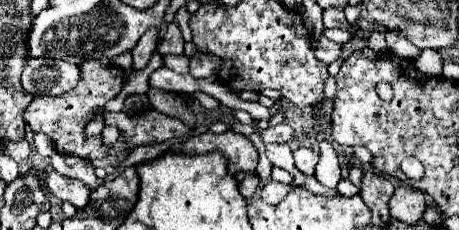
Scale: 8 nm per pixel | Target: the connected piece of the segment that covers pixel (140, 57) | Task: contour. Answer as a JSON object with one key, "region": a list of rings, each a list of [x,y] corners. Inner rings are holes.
{"region":[[[153,30],[149,34],[143,34],[141,40],[137,42],[137,46],[131,50],[133,54],[133,70],[141,70],[147,66],[155,46],[157,46],[158,30]]]}

